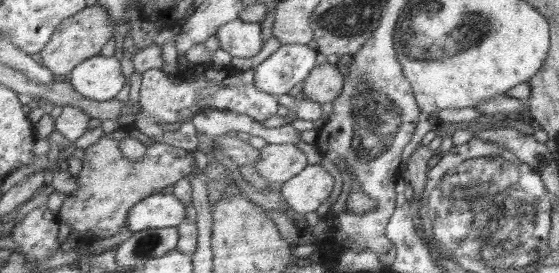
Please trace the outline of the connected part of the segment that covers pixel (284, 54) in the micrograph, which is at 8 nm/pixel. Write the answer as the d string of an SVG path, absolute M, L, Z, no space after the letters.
M308 44L281 45L256 67L257 88L276 96L290 93L317 69L318 54L317 48L310 49Z

